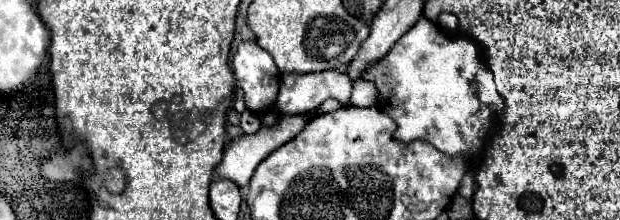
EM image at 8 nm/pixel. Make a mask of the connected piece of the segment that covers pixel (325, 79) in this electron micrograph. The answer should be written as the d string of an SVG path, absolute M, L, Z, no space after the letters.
M325 70L313 74L283 74L279 90L279 112L287 116L307 114L321 106L327 98L339 100L343 106L349 104L351 82L345 72Z

